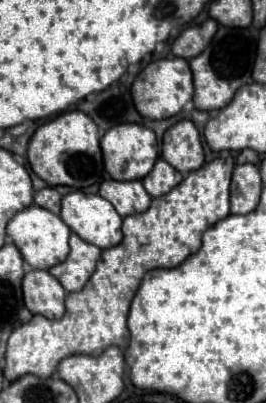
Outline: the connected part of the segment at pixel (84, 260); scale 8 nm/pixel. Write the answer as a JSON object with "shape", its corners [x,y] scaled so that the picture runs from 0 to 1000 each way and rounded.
{"shape":[[[282,578],[267,583],[259,608],[267,608],[259,638],[237,653],[192,663],[184,677],[244,712],[252,727],[274,727],[274,722],[305,722],[312,707],[350,682],[357,653],[365,653],[365,643],[380,633],[380,618],[327,603],[327,598],[312,598]]]}

